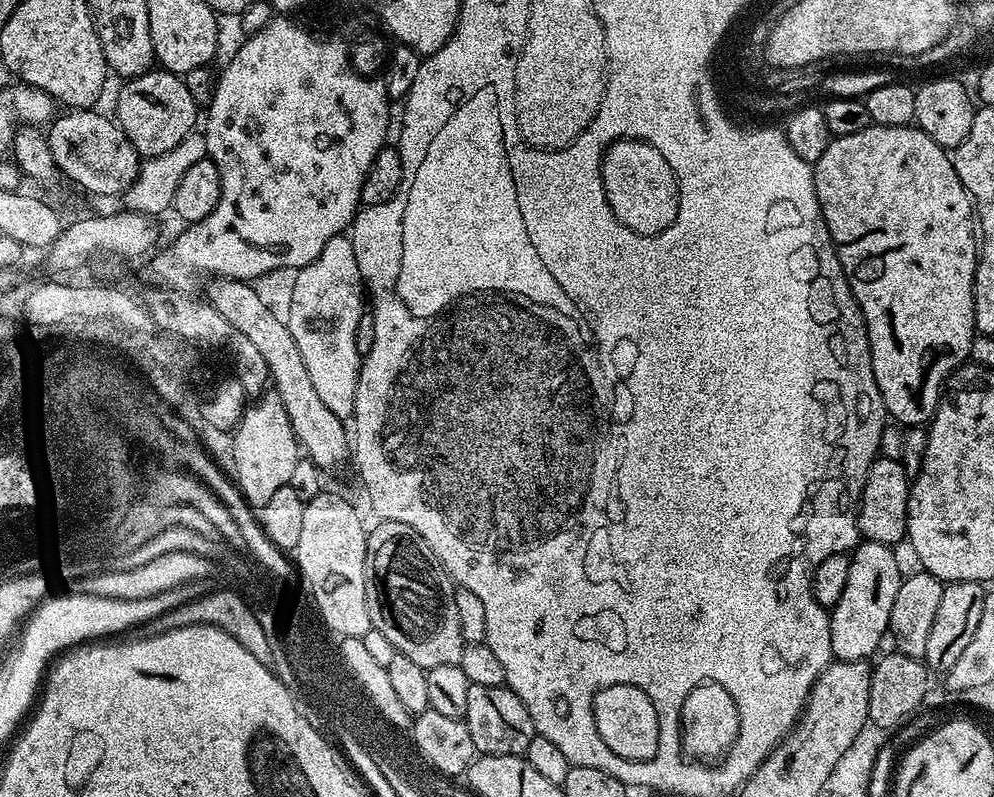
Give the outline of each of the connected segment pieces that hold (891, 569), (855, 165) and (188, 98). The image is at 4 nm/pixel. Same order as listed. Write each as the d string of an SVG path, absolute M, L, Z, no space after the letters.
M873 540L857 543L850 556L850 575L842 598L830 609L830 642L836 660L860 660L871 657L880 639L889 631L890 610L902 579L900 564L891 547Z
M873 124L858 134L848 134L829 139L826 154L818 158L814 165L816 193L826 226L836 246L836 257L844 268L844 277L852 291L852 297L864 316L864 325L868 331L868 345L872 355L872 369L878 390L882 394L884 411L897 425L924 426L931 421L940 397L946 387L946 381L961 364L972 354L972 342L977 337L976 330L976 262L978 259L978 236L974 231L974 205L968 191L962 186L958 174L952 165L952 156L939 144L934 143L918 126L882 126Z
M149 70L143 76L137 76L121 83L114 119L124 131L124 137L132 143L141 157L151 158L166 154L166 150L174 150L174 146L178 146L178 142L182 142L182 138L186 138L186 134L197 127L196 100L192 97L191 90L180 80L183 79L174 72Z

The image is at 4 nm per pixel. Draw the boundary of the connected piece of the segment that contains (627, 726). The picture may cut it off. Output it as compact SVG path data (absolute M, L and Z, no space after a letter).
M632 683L608 687L604 695L596 693L592 698L592 713L598 734L615 755L624 759L642 761L656 758L659 742L660 712L654 701Z

